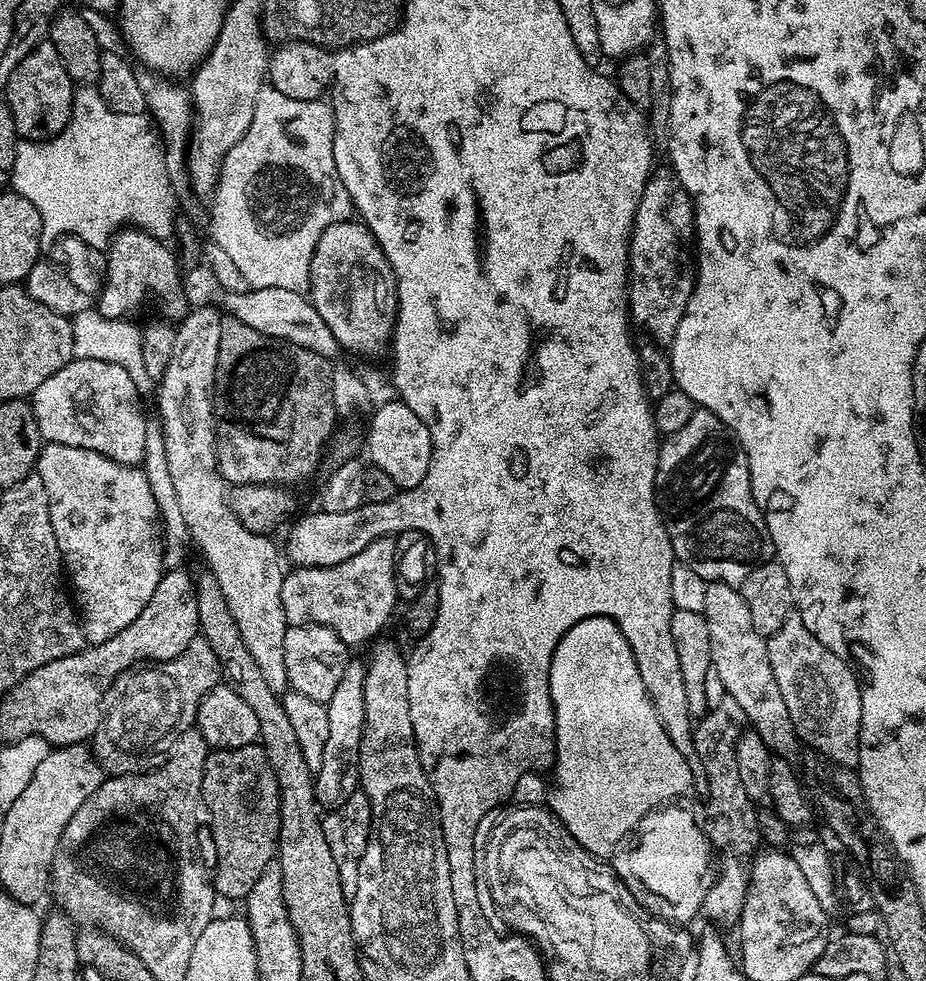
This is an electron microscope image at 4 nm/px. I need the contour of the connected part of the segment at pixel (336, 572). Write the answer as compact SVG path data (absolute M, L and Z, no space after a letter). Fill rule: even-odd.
M391 535L369 539L365 548L357 547L338 566L296 568L282 582L282 610L289 626L326 626L349 646L367 645L381 635L384 623L398 605L396 595L396 542Z

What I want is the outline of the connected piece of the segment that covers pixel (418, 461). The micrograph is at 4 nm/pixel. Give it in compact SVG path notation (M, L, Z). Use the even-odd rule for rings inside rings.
M388 400L372 416L368 424L368 456L371 467L382 470L390 478L394 478L397 489L403 490L418 486L422 478L426 478L426 470L430 470L432 457L432 435L426 430L426 422L410 410L403 400Z

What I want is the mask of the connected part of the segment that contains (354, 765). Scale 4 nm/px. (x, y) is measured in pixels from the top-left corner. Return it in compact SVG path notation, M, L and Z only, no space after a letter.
M349 659L342 679L334 689L334 698L327 704L328 731L326 747L322 753L322 766L314 774L316 803L324 810L339 810L360 788L360 743L364 729L364 669L363 659Z

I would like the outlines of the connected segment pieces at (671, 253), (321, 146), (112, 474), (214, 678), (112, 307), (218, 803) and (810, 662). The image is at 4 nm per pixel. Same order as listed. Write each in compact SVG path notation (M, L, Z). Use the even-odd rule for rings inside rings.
M668 170L659 172L645 184L644 193L638 202L638 210L634 214L632 239L628 242L628 311L631 319L637 325L640 323L652 335L649 337L668 342L678 330L678 322L682 322L686 314L690 294L696 285L693 248L696 238L696 209L692 197L675 175Z
M265 86L258 94L258 102L254 106L254 118L246 130L246 134L226 154L224 164L220 167L220 181L216 183L214 199L216 205L212 208L212 236L211 239L226 254L230 254L234 266L238 266L242 278L246 278L249 289L269 288L278 286L278 290L294 290L304 294L308 292L310 282L310 262L314 258L314 246L318 246L318 238L330 226L349 219L353 215L352 199L346 194L346 186L342 186L342 178L338 178L338 166L334 166L334 130L336 129L336 118L332 111L332 105L323 99L298 101L295 98L288 98L281 91Z
M45 443L40 450L40 457L36 463L35 475L42 478L42 486L46 486L46 494L50 498L50 526L54 526L54 534L58 538L58 550L63 567L66 569L66 580L70 585L71 595L74 597L75 607L79 612L80 629L84 632L84 639L89 645L95 646L114 638L118 630L126 630L153 596L158 582L166 571L164 563L164 545L162 543L162 529L160 527L160 511L154 502L154 494L150 494L150 482L146 478L143 467L131 464L119 464L94 450L82 450L78 446L62 446L61 444Z
M199 634L192 639L190 646L186 646L186 650L182 650L182 654L178 654L178 658L145 662L135 668L127 668L112 683L110 699L103 709L97 730L96 753L100 753L104 764L112 771L117 771L118 775L121 772L128 775L156 769L165 761L167 752L179 736L195 725L196 711L202 698L211 688L217 687L221 680L218 654L210 650L210 642L206 642Z
M129 226L112 237L106 259L108 270L98 297L98 311L103 316L123 320L135 317L135 312L144 307L153 308L160 315L157 317L168 322L179 322L188 315L190 305L184 293L182 269L176 263L175 251L165 241Z
M255 743L209 751L201 794L217 850L215 891L228 900L243 901L273 863L280 839L280 787L263 747Z
M789 614L780 629L767 637L767 642L770 670L774 670L774 682L782 690L782 699L786 701L786 710L790 710L790 722L794 722L801 745L809 744L815 755L842 768L855 769L860 762L862 698L861 681L849 661L822 646L795 614Z

